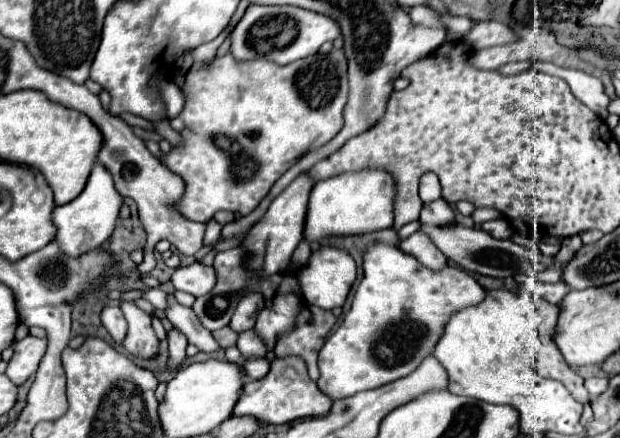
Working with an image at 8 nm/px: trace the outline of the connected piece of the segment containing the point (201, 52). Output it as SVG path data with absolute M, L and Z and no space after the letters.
M229 26L224 30L224 34L220 34L216 39L212 40L212 42L208 42L208 44L202 44L202 46L198 46L196 50L194 50L194 60L202 60L202 62L208 62L208 60L212 60L218 51L218 46L224 42L224 38L229 33Z

